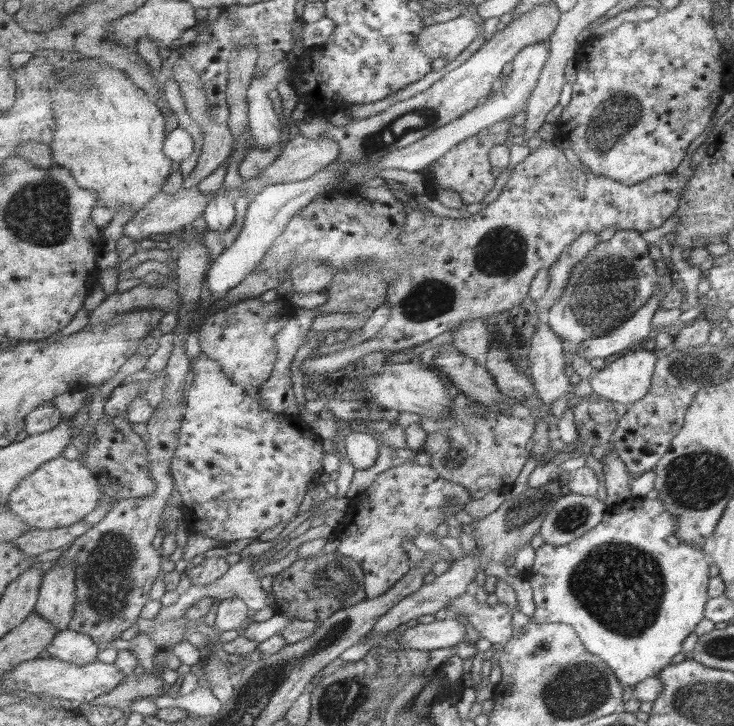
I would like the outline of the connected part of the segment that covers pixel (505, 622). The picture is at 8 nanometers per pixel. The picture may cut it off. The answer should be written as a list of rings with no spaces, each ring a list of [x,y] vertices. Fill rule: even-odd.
[[[466,593],[446,608],[451,617],[455,614],[465,615],[475,631],[491,644],[505,646],[513,639],[515,630],[511,622],[511,610],[499,602],[493,606],[478,604],[475,596]]]

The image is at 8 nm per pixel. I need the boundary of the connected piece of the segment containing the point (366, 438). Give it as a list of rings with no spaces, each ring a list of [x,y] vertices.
[[[365,432],[347,433],[345,438],[345,448],[349,460],[356,470],[371,468],[381,450],[381,442],[376,435]]]

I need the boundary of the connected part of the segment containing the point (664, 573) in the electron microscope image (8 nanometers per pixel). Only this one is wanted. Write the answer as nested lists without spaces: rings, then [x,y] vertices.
[[[629,497],[621,504],[611,507],[605,506],[601,520],[593,527],[584,532],[579,538],[574,538],[571,544],[555,546],[543,543],[537,550],[537,558],[534,565],[521,573],[530,582],[533,591],[535,613],[531,619],[534,624],[569,624],[578,636],[578,640],[586,647],[587,652],[597,656],[610,669],[623,688],[634,688],[641,680],[647,677],[655,677],[663,668],[666,668],[672,659],[681,653],[683,640],[694,632],[696,624],[704,618],[704,607],[708,600],[706,587],[708,586],[707,566],[710,563],[708,556],[701,548],[693,544],[685,544],[675,538],[673,534],[673,516],[665,510],[659,498]]]

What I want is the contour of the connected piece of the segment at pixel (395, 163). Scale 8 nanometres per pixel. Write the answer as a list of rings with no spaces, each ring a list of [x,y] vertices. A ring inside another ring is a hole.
[[[549,39],[539,41],[533,45],[525,47],[511,62],[511,72],[508,75],[507,83],[501,91],[497,91],[495,95],[491,95],[489,100],[478,107],[475,107],[467,115],[464,115],[458,120],[435,129],[429,135],[425,135],[422,140],[401,148],[396,152],[391,152],[385,159],[380,159],[380,169],[403,169],[409,172],[419,172],[427,169],[431,164],[440,160],[447,152],[456,148],[462,141],[467,140],[470,136],[481,133],[481,130],[486,130],[492,125],[501,123],[503,120],[508,120],[527,111],[529,106],[529,98],[533,96],[533,90],[539,84],[539,78],[543,74],[543,68],[549,60],[549,52],[551,52],[551,43]]]

